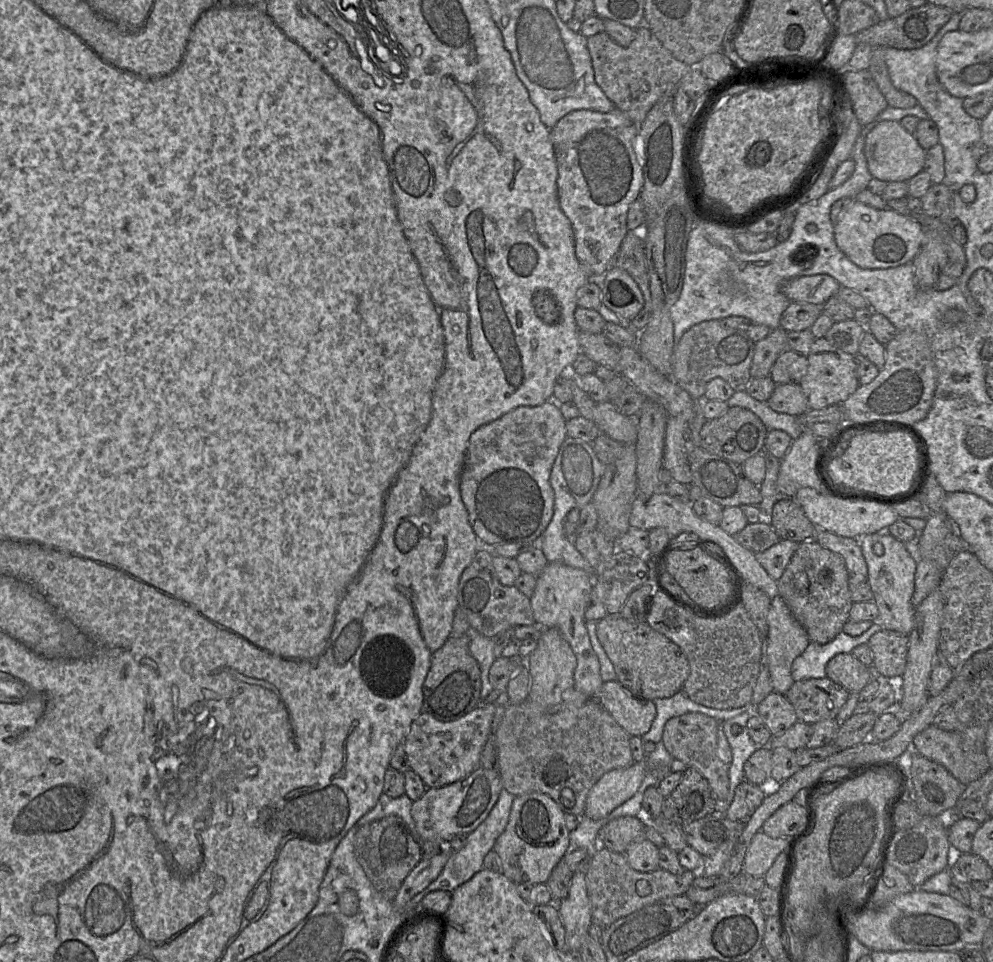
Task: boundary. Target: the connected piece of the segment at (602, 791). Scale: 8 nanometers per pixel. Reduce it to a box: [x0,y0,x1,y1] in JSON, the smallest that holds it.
[584,761,649,820]

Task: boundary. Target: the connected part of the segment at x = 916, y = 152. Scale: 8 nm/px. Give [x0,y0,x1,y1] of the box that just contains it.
[864,120,924,182]

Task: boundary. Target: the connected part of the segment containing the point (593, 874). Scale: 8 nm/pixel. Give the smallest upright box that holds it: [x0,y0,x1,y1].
[586,847,698,929]

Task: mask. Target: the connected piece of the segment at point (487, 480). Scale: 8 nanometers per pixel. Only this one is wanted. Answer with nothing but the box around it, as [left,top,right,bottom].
[460,400,566,545]

